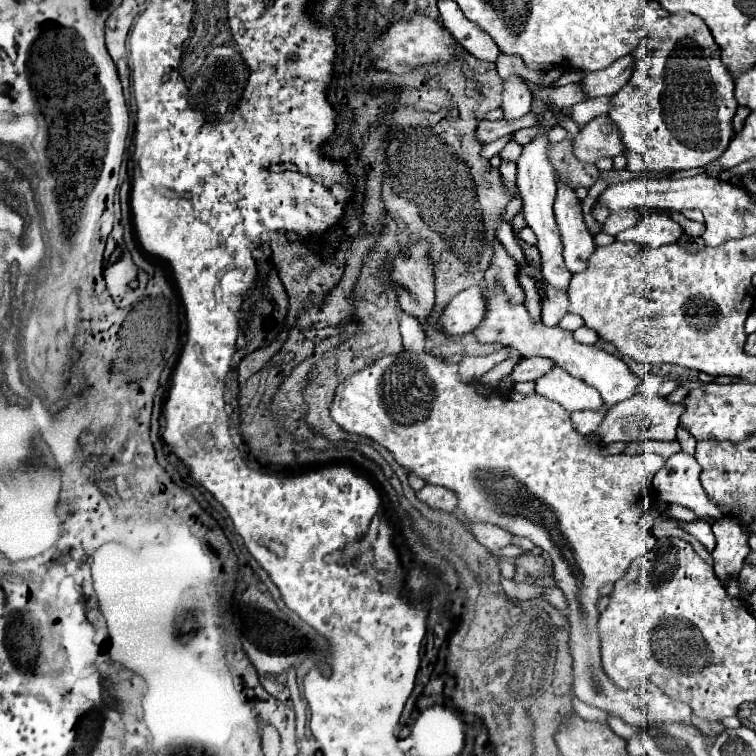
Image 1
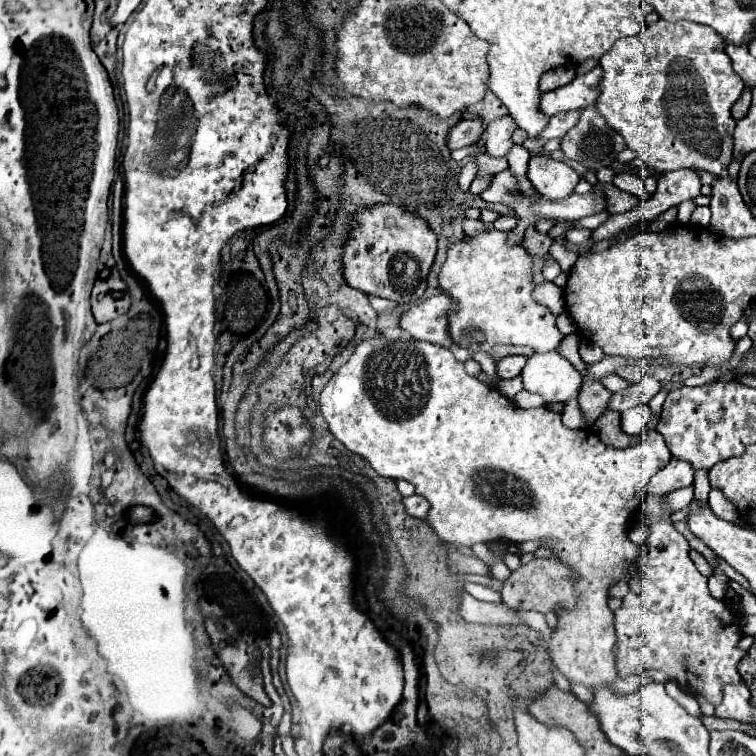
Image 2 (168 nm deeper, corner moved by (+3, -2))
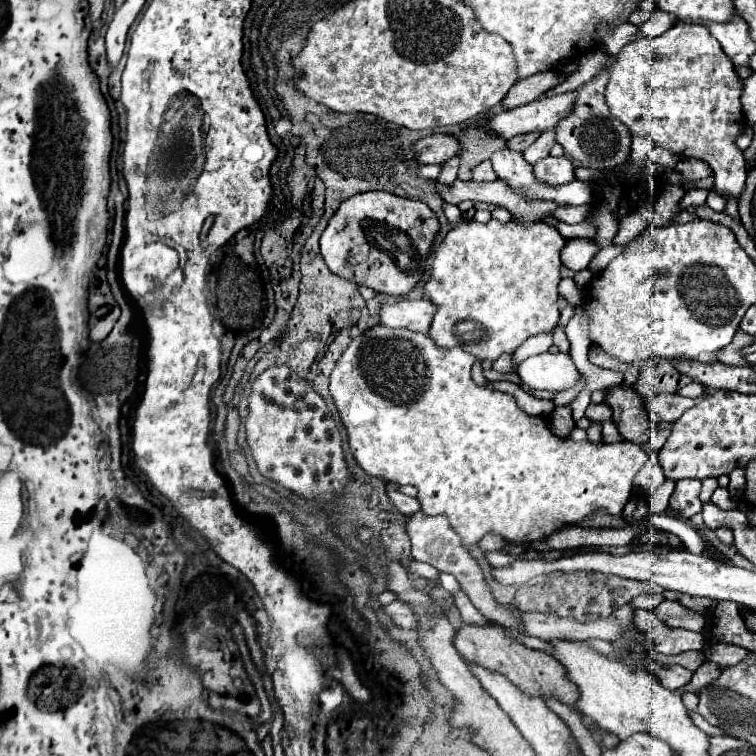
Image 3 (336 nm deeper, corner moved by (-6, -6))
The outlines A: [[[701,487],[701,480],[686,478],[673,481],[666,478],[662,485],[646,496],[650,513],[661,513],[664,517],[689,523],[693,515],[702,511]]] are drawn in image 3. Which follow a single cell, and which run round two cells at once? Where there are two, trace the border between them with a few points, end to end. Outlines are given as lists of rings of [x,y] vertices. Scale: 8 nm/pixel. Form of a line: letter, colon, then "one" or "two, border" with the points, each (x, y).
A: two, border (675, 481), (673, 491), (663, 513)

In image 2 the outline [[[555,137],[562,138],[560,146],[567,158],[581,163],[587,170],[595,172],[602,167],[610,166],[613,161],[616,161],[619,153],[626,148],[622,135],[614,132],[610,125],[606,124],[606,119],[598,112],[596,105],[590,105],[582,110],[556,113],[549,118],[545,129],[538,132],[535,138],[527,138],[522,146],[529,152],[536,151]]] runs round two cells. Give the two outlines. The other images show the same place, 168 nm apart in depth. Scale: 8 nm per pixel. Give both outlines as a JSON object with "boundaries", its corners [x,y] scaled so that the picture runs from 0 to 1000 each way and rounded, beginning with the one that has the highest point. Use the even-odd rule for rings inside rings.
{"boundaries":[[[[780,139],[769,146],[763,164],[753,171],[751,176],[742,184],[743,201],[757,213],[771,217],[776,225],[790,228],[796,221],[807,220],[815,213],[819,202],[828,196],[828,189],[823,185],[820,176],[812,175],[802,157],[791,148],[788,139]]],[[[769,146],[741,148],[726,156],[721,171],[712,175],[708,183],[697,183],[690,193],[697,197],[697,200],[709,200],[717,196],[724,187],[729,184],[743,183],[747,176],[751,176],[753,171],[763,164],[763,159],[769,151]]]]}

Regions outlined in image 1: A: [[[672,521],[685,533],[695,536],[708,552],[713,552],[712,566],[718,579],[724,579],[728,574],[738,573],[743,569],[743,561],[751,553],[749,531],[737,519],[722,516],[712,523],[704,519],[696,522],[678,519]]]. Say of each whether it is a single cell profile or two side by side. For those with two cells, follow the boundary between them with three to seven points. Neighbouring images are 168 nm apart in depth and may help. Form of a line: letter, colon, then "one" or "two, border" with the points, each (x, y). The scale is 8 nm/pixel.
A: two, border (711, 523), (710, 529), (715, 536), (713, 551)

